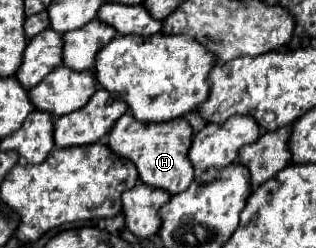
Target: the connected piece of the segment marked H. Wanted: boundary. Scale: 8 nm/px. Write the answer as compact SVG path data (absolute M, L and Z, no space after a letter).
M123 114L119 122L113 126L113 130L109 132L109 148L119 156L129 158L137 166L139 178L145 184L163 188L171 194L179 194L187 190L189 184L193 182L195 168L187 156L191 148L191 140L193 140L193 128L185 118L153 124L153 122L139 122L133 116Z

